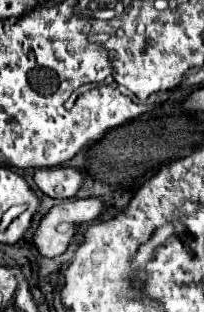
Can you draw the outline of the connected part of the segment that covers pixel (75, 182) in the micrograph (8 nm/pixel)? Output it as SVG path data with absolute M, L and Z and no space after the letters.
M53 167L35 171L37 187L53 199L71 199L83 185L83 175L75 167Z

